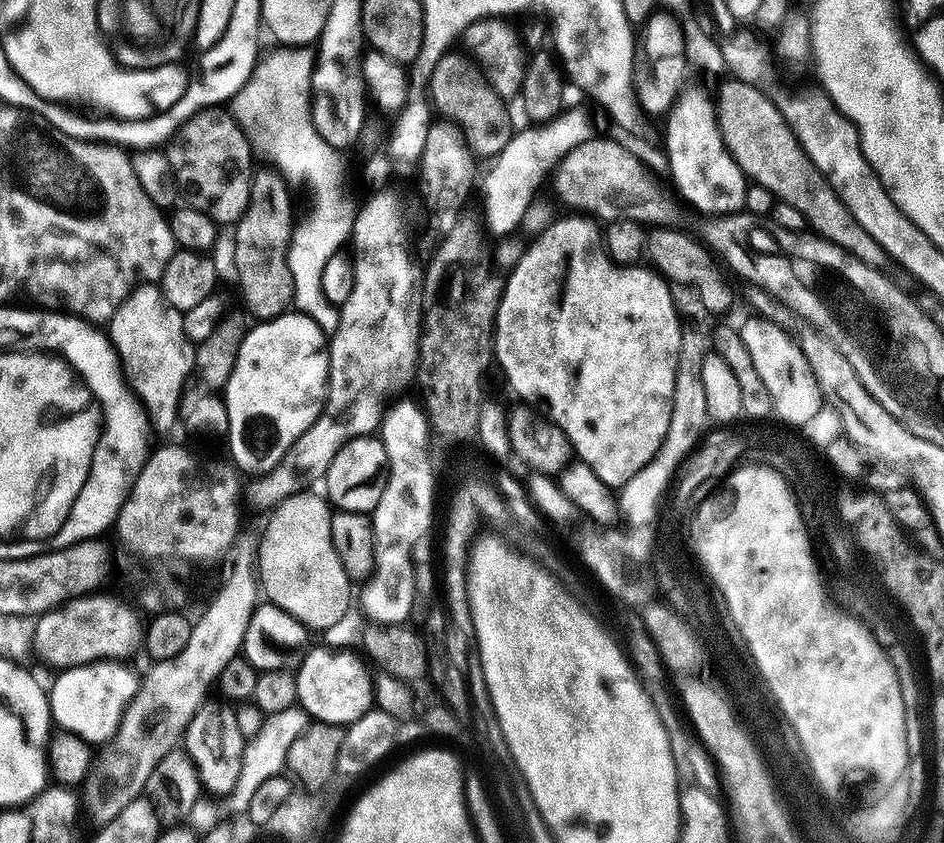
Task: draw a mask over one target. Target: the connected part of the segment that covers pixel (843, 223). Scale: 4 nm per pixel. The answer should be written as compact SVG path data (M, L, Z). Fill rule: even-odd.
M728 78L720 88L720 97L715 97L721 138L734 162L752 184L761 184L773 193L777 201L794 206L811 231L845 248L871 268L883 269L890 257L878 246L878 242L874 242L874 238L870 238L870 234L866 234L866 230L862 230L862 226L858 226L850 210L846 210L835 190L803 152L777 105L772 105L760 92L763 91L755 85Z

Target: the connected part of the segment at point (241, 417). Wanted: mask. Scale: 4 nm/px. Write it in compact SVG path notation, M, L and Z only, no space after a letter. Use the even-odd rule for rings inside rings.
M289 310L273 320L261 320L249 327L246 338L238 350L238 362L228 383L222 389L225 408L229 414L229 428L226 435L231 463L241 473L263 474L269 472L310 430L310 426L324 411L328 399L328 344L326 333L302 312Z

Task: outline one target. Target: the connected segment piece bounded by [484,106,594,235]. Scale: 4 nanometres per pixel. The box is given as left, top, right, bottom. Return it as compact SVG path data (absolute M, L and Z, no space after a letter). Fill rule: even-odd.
M574 106L567 107L557 114L553 120L543 123L539 126L528 126L528 129L513 133L510 142L503 147L491 164L493 164L484 178L484 220L487 227L493 235L506 234L515 230L521 225L524 212L528 204L535 199L539 193L538 188L541 186L546 174L549 174L559 165L567 153L577 148L582 142L593 139L594 132L590 120L584 109Z

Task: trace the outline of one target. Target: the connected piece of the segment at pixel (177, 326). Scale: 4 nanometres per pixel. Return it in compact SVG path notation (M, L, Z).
M155 283L138 284L107 321L106 335L116 347L127 383L140 403L157 421L175 425L180 395L196 366L196 350L184 332L182 313L166 302Z

